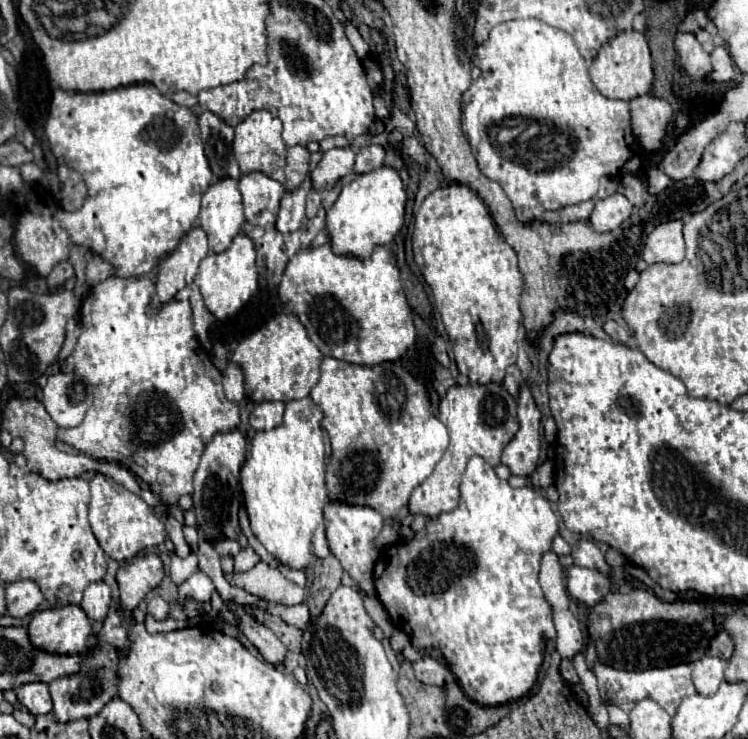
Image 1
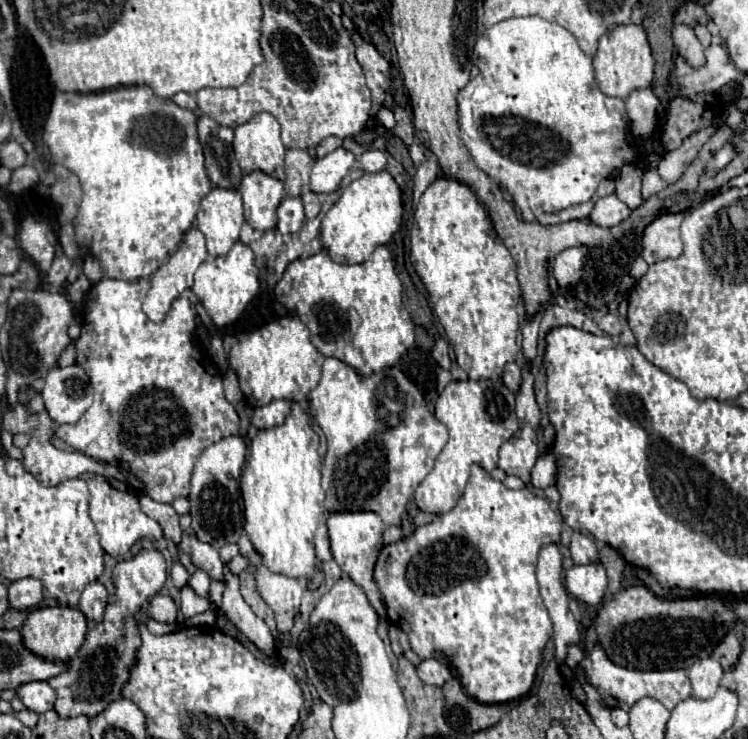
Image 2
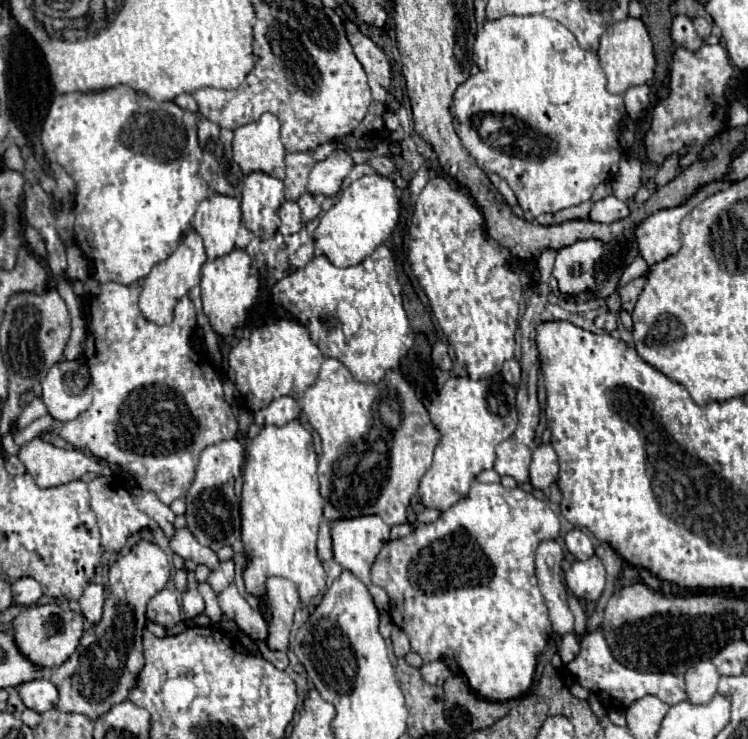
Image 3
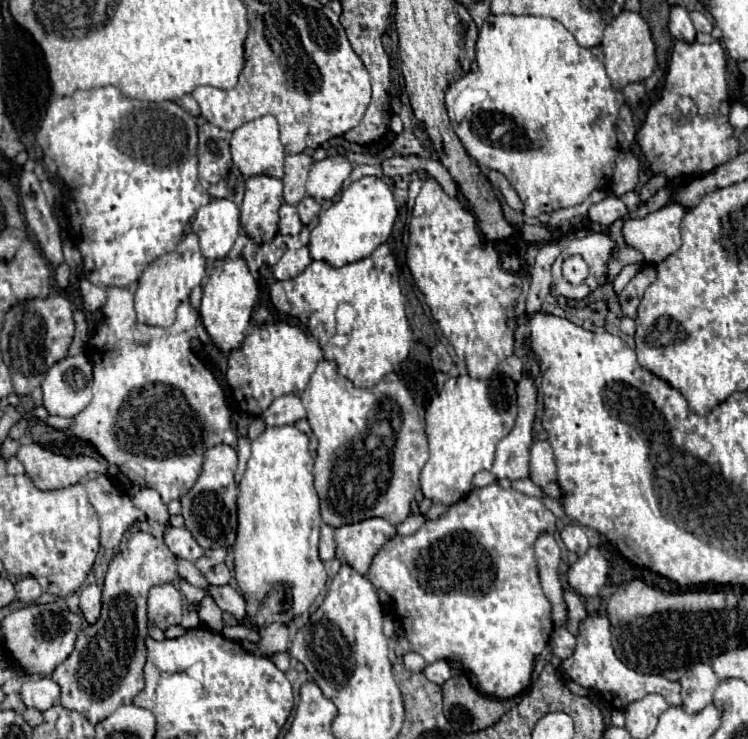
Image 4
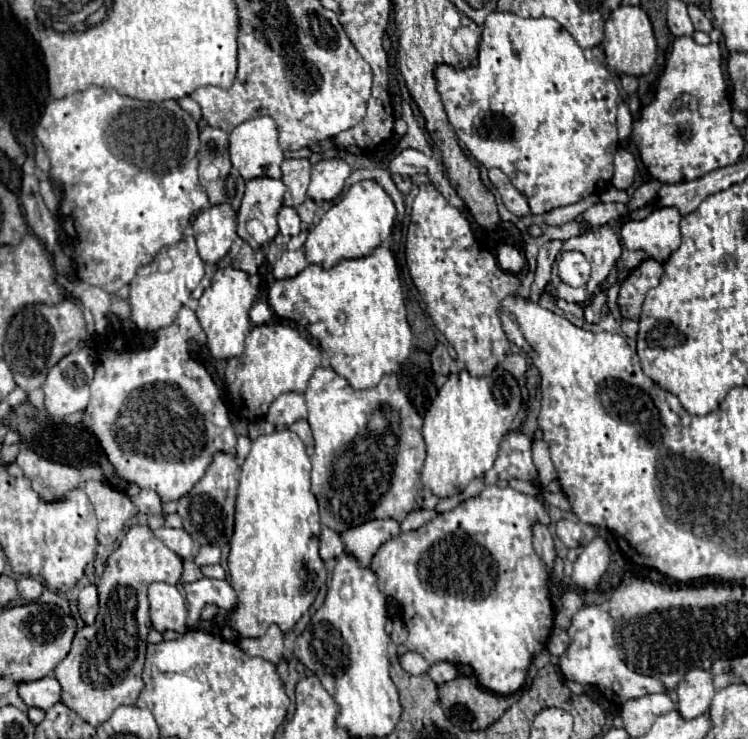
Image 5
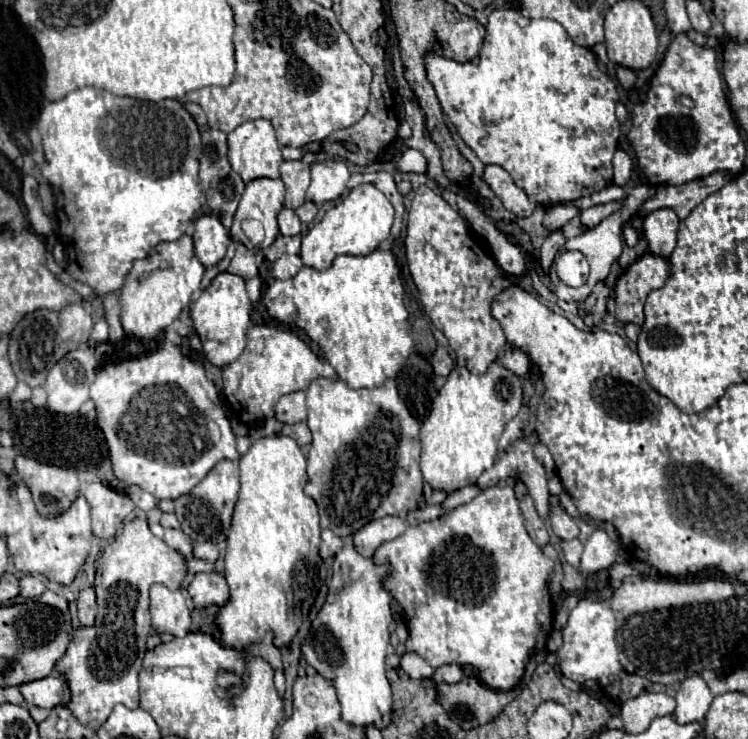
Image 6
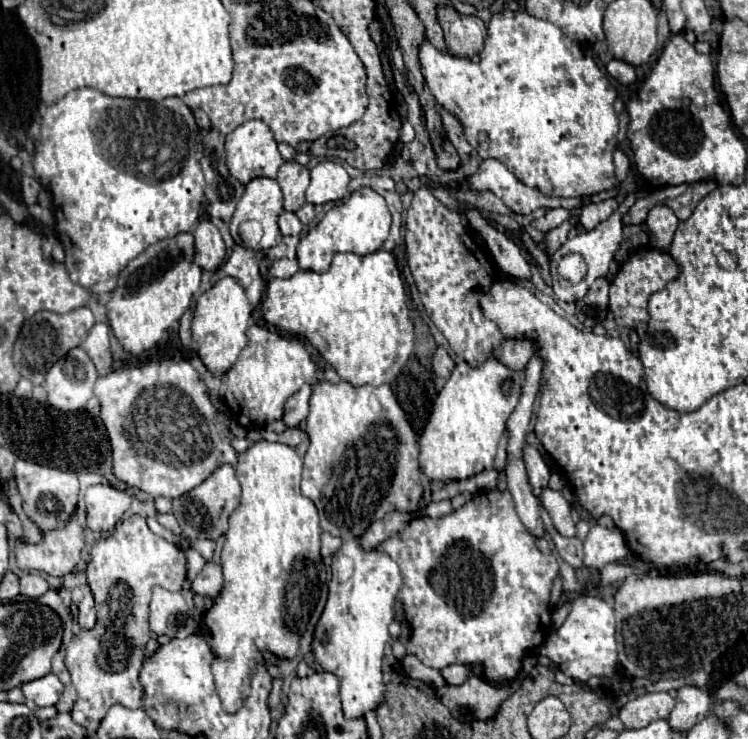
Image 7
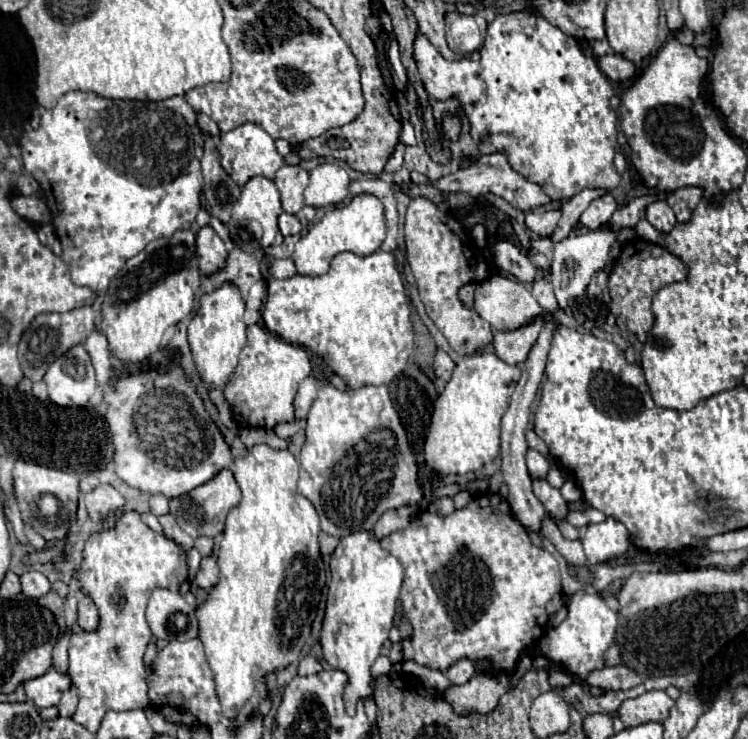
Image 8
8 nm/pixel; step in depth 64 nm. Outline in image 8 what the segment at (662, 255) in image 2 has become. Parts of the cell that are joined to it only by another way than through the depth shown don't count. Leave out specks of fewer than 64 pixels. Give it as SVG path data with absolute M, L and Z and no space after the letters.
M666 202L650 204L646 208L646 220L662 234L670 234L670 230L676 226L676 216Z

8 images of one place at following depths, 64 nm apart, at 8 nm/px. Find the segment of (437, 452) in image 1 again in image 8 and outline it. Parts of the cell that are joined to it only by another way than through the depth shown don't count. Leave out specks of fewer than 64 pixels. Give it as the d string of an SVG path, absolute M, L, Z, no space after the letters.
M330 382L320 384L318 396L308 412L306 444L300 454L298 490L314 504L320 516L320 528L336 538L344 538L360 530L370 530L386 510L400 508L404 504L416 506L422 500L416 454L410 448L406 430L386 386L338 390Z

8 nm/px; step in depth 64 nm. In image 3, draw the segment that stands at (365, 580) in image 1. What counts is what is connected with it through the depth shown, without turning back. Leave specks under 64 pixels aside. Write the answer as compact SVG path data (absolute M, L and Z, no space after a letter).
M360 516L360 518L342 518L342 520L336 520L336 522L330 522L330 532L332 532L332 544L334 544L334 558L336 558L336 562L344 570L356 574L356 578L360 578L368 586L368 592L372 594L378 612L386 614L386 610L388 610L388 596L386 596L386 592L382 588L378 588L378 586L374 586L370 582L370 568L372 568L380 548L388 542L390 526L380 516Z

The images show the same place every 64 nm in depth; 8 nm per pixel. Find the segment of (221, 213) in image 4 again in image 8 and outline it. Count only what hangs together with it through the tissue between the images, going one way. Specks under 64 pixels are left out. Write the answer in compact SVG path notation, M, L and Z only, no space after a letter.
M202 226L196 232L196 256L200 274L214 274L216 270L224 268L228 252L212 226Z

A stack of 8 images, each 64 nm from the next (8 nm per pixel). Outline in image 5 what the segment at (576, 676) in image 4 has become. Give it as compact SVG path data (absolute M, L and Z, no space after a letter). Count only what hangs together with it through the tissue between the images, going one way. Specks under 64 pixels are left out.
M584 606L580 612L574 614L572 626L568 628L568 634L572 638L568 650L560 656L560 670L568 680L574 680L582 686L598 686L602 694L616 704L628 702L634 698L640 698L650 692L664 692L676 702L676 690L666 688L666 684L658 678L638 674L630 670L614 648L614 622L604 606Z

